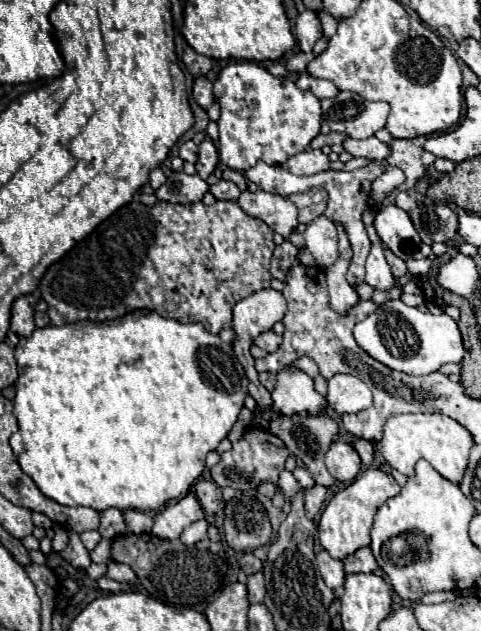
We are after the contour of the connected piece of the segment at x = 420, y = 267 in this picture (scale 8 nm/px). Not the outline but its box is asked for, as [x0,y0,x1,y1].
[407,258,431,278]

